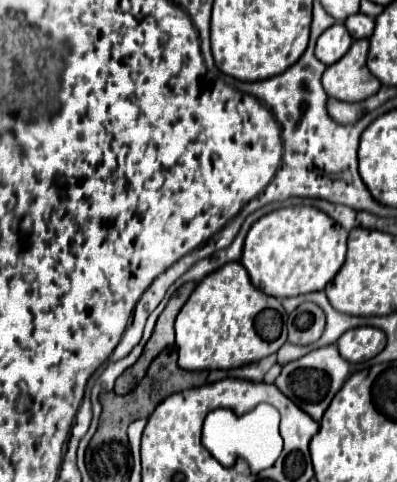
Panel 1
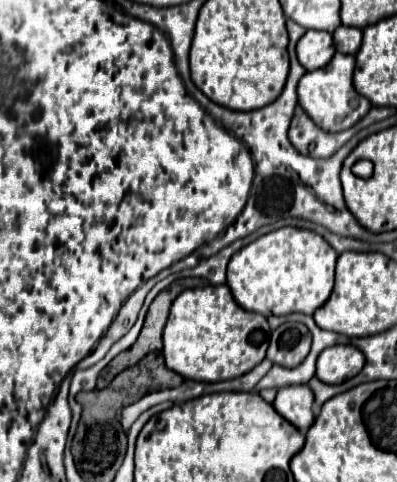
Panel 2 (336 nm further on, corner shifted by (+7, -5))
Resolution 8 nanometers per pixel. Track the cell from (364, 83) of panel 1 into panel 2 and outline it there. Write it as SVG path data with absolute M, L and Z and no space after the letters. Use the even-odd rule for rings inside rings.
M337 52L337 56L333 56L333 60L325 68L307 72L299 80L299 88L297 88L299 104L311 116L311 120L327 132L341 132L351 128L371 108L369 100L365 100L365 96L361 96L353 88L353 70L355 70L355 58Z

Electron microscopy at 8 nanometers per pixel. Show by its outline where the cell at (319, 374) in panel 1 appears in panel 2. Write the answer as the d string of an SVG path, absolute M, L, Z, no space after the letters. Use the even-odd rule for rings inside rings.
M291 384L277 390L273 406L283 418L295 424L301 430L301 434L305 434L315 420L311 410L313 402L315 402L315 394L307 384Z

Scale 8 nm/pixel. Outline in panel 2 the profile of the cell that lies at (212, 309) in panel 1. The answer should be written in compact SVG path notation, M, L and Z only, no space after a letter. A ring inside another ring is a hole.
M227 284L181 292L163 330L163 356L167 368L189 380L221 382L243 376L255 368L269 346L271 328L267 318L243 310Z

